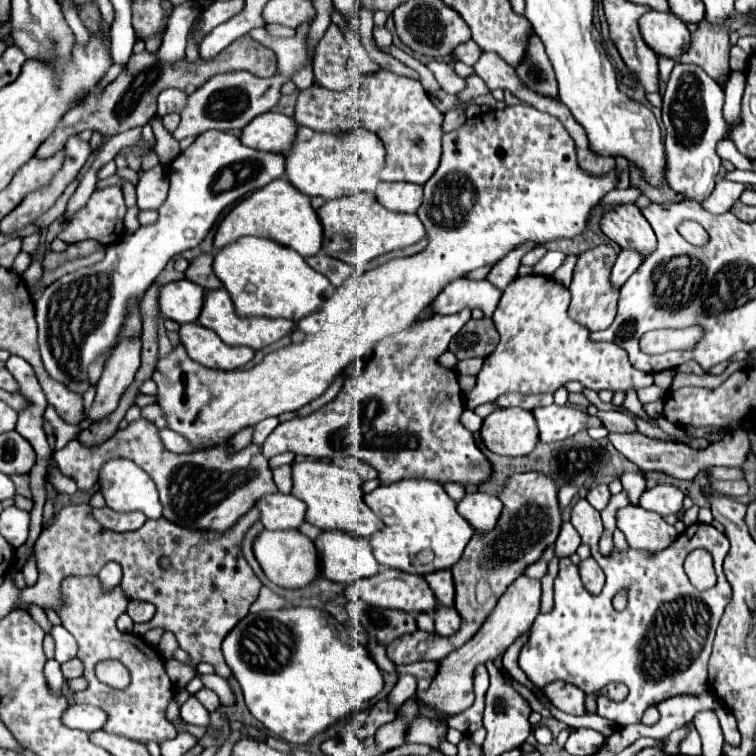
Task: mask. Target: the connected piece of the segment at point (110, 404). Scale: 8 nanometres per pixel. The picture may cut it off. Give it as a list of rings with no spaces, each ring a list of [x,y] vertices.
[[[139,338],[123,340],[113,350],[113,356],[107,360],[105,372],[97,384],[95,402],[87,412],[89,422],[99,422],[101,418],[107,418],[117,408],[121,394],[135,378],[135,372],[139,368],[139,354],[141,354]]]

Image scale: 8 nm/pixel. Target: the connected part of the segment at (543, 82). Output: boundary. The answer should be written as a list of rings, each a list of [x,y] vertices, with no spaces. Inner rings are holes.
[[[531,32],[531,38],[529,38],[527,50],[525,50],[525,58],[515,68],[515,74],[517,74],[517,78],[521,78],[521,82],[525,82],[525,86],[531,86],[533,92],[559,100],[553,66],[545,54],[541,38],[537,38],[535,32]]]

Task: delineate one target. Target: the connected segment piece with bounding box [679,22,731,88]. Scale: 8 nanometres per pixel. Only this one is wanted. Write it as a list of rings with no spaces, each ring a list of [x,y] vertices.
[[[729,22],[725,26],[721,26],[721,28],[711,28],[709,24],[699,24],[699,28],[695,30],[695,34],[691,34],[689,50],[685,50],[685,54],[681,54],[681,58],[679,58],[679,62],[697,62],[697,64],[701,64],[701,68],[713,80],[717,80],[721,88],[725,88],[725,82],[729,80],[729,74],[731,74],[731,68],[729,68],[729,36],[727,36],[727,26],[729,26]]]

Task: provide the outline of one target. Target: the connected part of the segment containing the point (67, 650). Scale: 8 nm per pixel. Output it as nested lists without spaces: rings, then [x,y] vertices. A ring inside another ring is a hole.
[[[55,626],[51,630],[51,636],[53,636],[57,648],[55,648],[54,658],[57,662],[67,662],[71,658],[77,656],[77,640],[63,628],[63,626]]]

